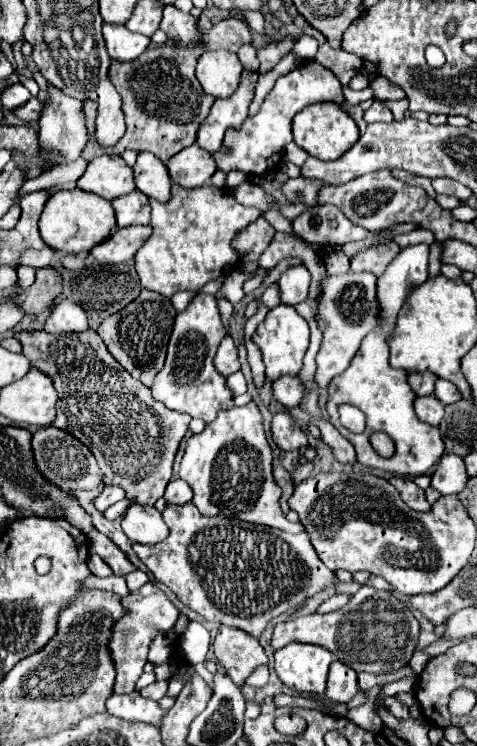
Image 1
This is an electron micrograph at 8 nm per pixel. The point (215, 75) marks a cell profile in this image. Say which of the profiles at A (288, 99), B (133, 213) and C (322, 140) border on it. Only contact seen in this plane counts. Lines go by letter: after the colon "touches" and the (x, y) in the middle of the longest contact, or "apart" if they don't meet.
A: apart
B: apart
C: apart

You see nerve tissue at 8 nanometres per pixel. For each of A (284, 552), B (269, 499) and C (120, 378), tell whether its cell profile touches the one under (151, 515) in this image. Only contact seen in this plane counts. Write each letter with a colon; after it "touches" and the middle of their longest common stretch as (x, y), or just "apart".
A: touches (158, 541)
B: apart
C: touches (142, 503)

